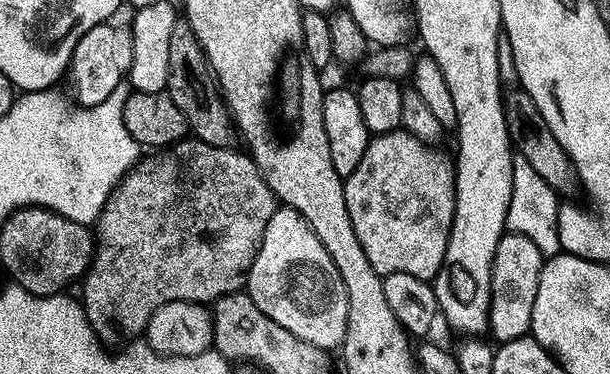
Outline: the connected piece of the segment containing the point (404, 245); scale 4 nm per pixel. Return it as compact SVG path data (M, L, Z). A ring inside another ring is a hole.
M404 129L371 137L366 143L366 151L356 164L356 168L344 180L342 191L364 256L377 274L383 276L407 273L408 276L433 280L440 272L444 252L450 235L450 225L454 219L454 171L455 167L446 158L434 151L433 145L421 142Z

